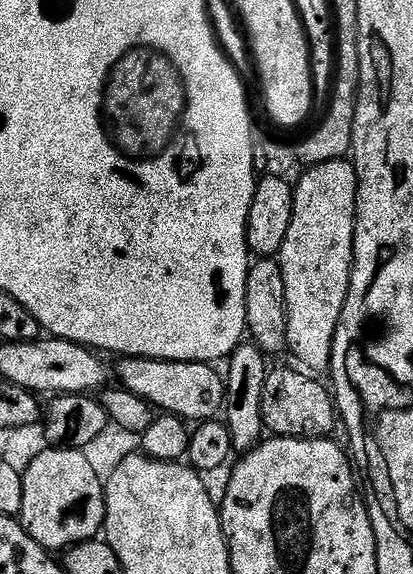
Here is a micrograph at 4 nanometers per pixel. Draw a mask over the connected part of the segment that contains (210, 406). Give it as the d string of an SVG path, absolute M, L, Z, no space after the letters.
M125 356L118 362L119 384L123 388L177 418L192 423L207 422L213 420L227 402L225 378L209 363L148 359L144 356Z

